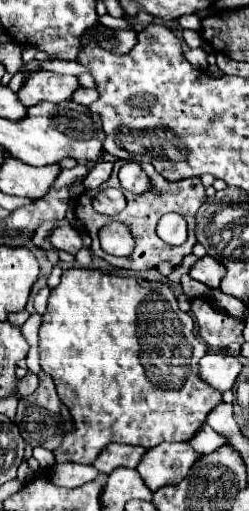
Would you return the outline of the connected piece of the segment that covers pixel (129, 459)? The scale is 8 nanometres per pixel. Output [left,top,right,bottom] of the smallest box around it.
[93,443,145,475]

